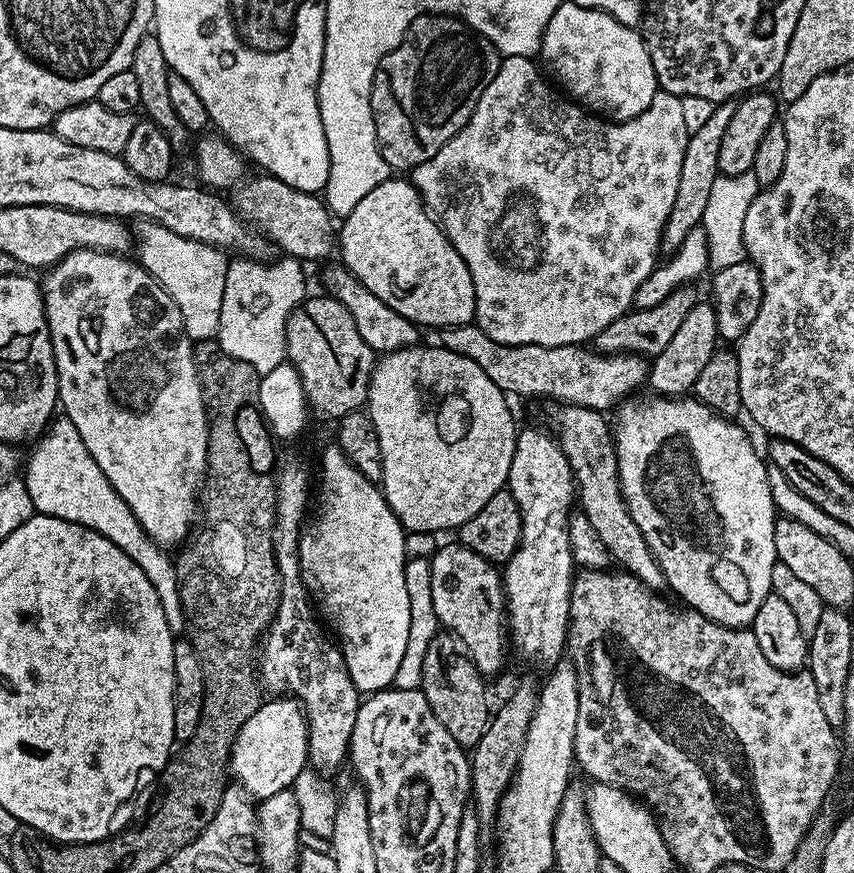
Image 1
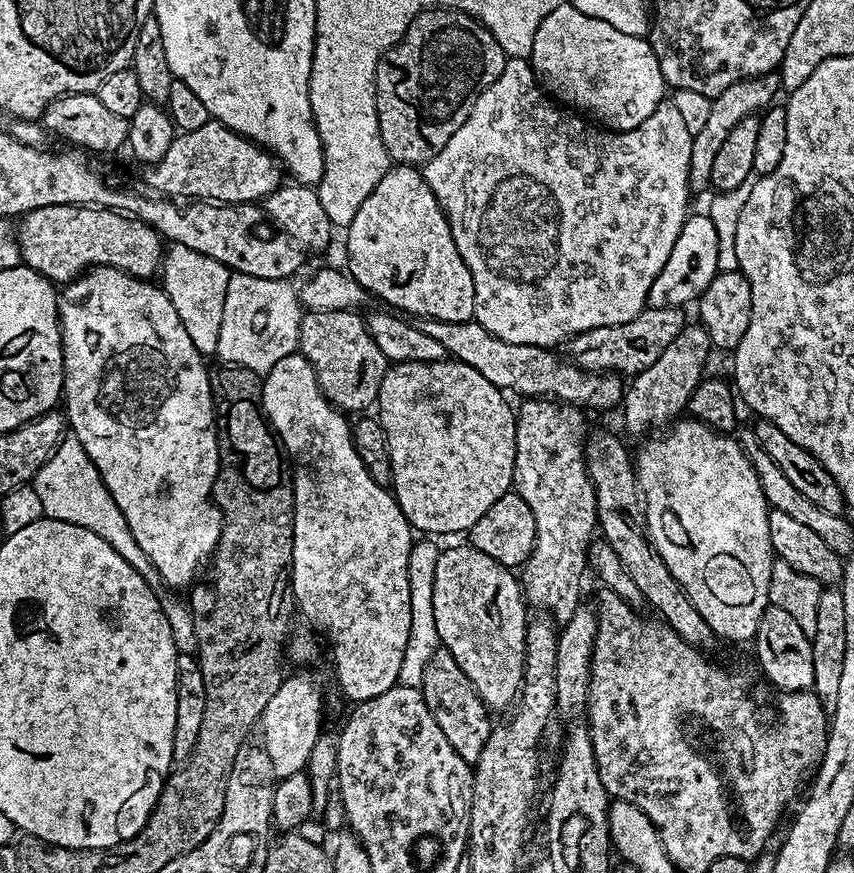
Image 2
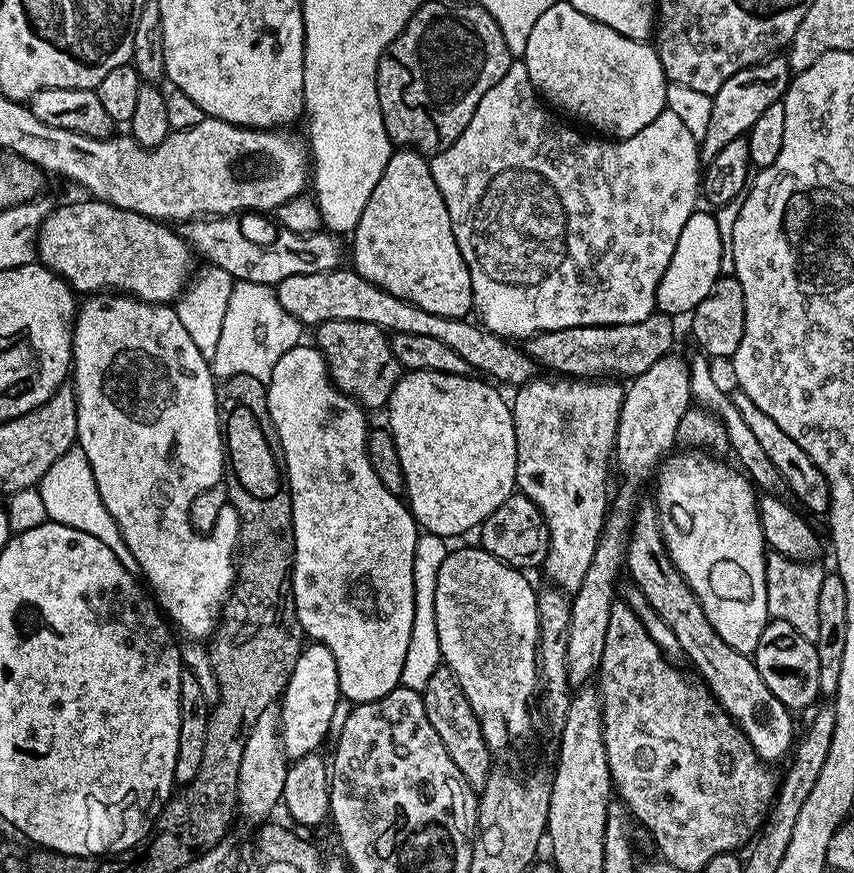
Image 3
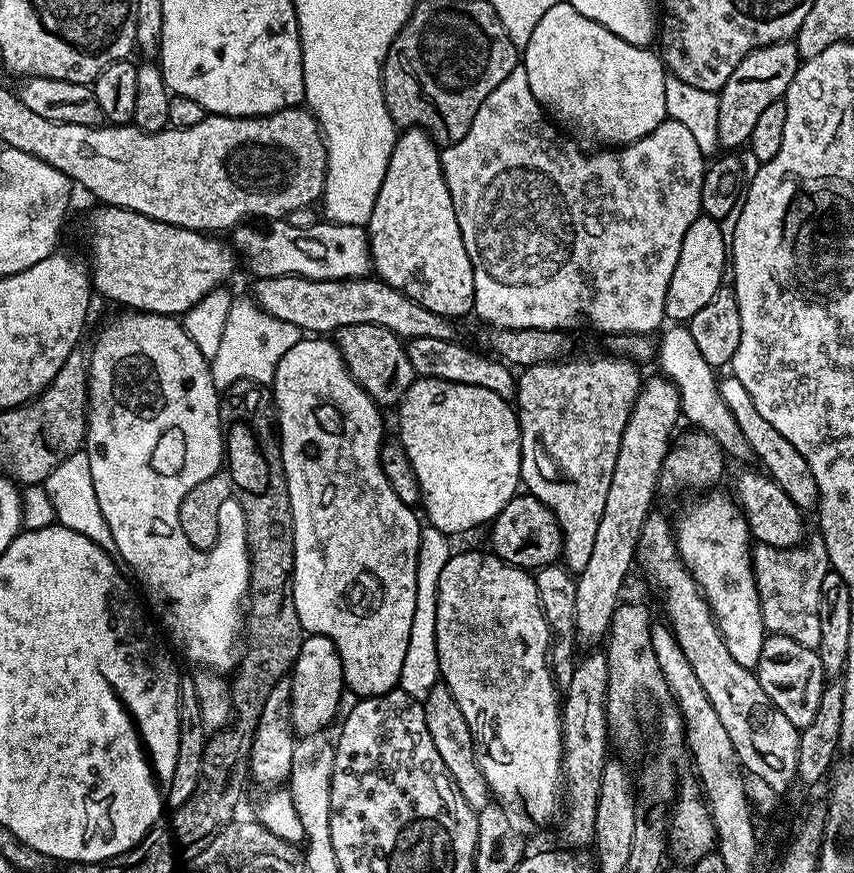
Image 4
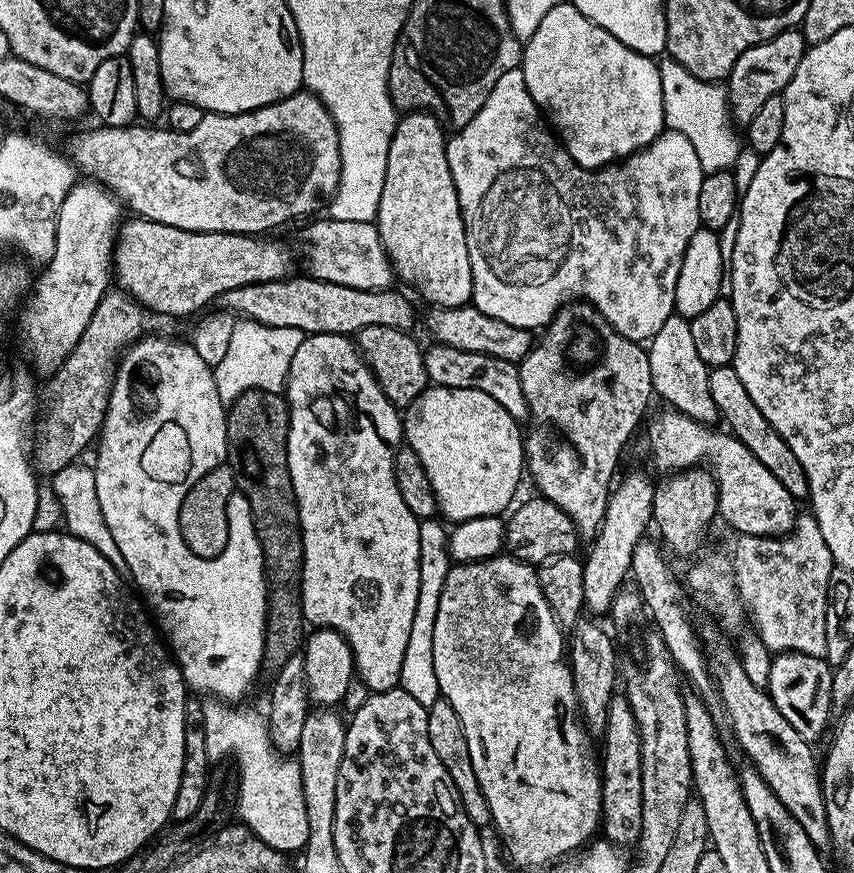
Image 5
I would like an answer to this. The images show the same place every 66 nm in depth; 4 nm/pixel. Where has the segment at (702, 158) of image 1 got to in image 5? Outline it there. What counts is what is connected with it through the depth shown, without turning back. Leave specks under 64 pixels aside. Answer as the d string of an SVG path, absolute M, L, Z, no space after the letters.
M788 28L766 42L750 46L750 50L746 50L742 58L734 62L734 70L730 70L726 81L726 91L729 116L735 125L746 128L750 119L758 114L762 103L770 97L783 93L790 78L794 78L794 70L798 70L798 62L802 62L805 51L806 41L803 31Z

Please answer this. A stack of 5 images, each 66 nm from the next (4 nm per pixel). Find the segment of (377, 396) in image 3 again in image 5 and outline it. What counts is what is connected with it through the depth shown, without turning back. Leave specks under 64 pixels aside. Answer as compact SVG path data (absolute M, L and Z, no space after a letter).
M366 326L355 333L354 343L360 349L368 368L376 376L376 381L382 386L382 394L397 408L403 410L429 387L430 381L426 374L424 348L412 337L411 331L390 326Z

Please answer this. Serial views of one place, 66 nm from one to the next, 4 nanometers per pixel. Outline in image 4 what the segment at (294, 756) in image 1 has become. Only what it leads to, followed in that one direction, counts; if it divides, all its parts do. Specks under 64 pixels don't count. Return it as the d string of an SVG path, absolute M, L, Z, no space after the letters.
M305 635L302 650L298 650L296 665L290 673L292 681L292 726L300 736L309 736L315 732L324 732L327 724L335 721L338 710L338 700L346 689L342 658L334 646L334 642L325 636Z

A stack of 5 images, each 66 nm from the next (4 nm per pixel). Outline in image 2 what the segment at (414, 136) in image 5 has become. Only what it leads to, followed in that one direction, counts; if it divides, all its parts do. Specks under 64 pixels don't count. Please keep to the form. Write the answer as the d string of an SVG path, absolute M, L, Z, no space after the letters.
M410 164L389 167L382 182L378 182L378 186L370 190L370 198L366 198L362 206L358 206L358 214L354 214L354 222L348 224L346 235L347 271L364 287L365 293L372 295L373 292L378 299L388 303L385 305L389 309L399 310L412 318L441 320L455 324L475 317L474 278L470 278L470 270L466 262L462 262L458 246L454 246L448 219L444 217L438 198L434 198L434 190L430 190L419 167Z

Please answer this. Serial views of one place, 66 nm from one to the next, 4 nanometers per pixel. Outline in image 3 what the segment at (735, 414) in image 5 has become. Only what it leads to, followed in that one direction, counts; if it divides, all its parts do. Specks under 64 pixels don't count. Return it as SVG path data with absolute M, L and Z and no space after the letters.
M737 391L734 399L738 414L742 414L742 419L746 421L746 426L750 426L750 431L758 438L758 443L762 446L762 450L770 457L770 462L774 462L774 467L778 470L778 474L782 474L785 489L789 493L792 491L796 495L797 501L795 500L795 503L805 513L827 513L828 480L822 474L822 470L818 470L818 466L812 461L810 454L806 454L806 450L802 450L802 446L798 446L798 442L794 442L794 438L790 438L790 434L786 434L786 430L782 430L782 426L778 426L778 422L774 422L774 418L770 418L770 414L765 414L763 410L758 410L758 406L754 406L754 402L750 402L750 398L746 393Z

